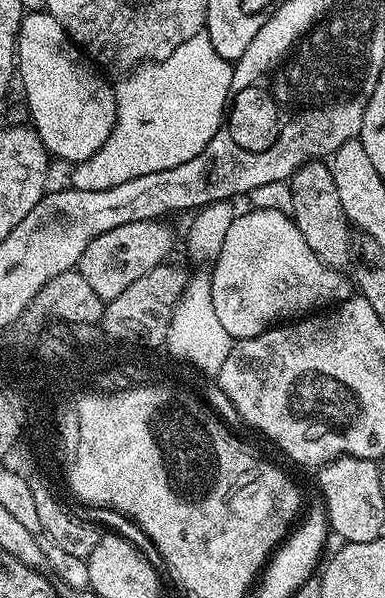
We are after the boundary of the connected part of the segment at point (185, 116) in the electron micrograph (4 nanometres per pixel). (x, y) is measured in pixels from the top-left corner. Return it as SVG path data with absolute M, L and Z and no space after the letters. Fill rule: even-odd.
M207 33L190 37L190 41L182 41L170 57L140 64L135 71L127 72L132 78L134 93L138 93L138 103L142 103L142 135L128 135L126 129L118 129L114 137L106 137L102 149L94 153L86 161L75 164L71 168L71 186L91 191L114 189L114 185L122 185L122 181L130 181L134 177L142 177L142 173L158 173L162 169L174 169L174 165L182 165L182 161L190 161L206 149L208 139L218 133L225 122L226 108L234 91L232 82L233 64L229 60L218 57L214 45L210 45Z

